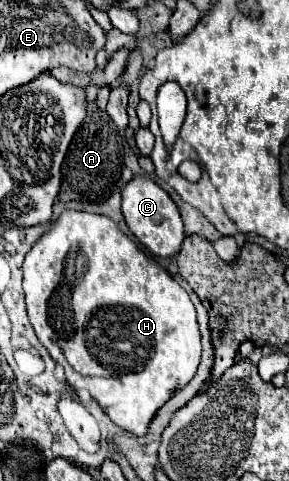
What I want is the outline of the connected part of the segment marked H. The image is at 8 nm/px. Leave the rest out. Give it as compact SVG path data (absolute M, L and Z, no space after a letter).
M63 211L59 219L51 225L51 229L31 247L31 251L25 257L23 263L25 279L23 279L23 289L25 289L25 303L27 303L27 315L29 321L41 341L41 345L49 351L51 359L65 369L65 379L75 391L87 391L109 415L109 419L133 433L133 435L145 435L147 425L153 419L155 411L169 401L169 397L185 387L189 379L195 375L199 359L201 359L201 335L199 335L199 325L197 325L197 315L195 307L187 295L187 291L149 255L145 255L109 217L97 215L97 213L83 213L83 211Z

